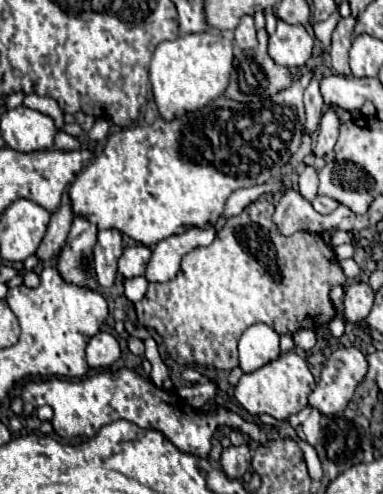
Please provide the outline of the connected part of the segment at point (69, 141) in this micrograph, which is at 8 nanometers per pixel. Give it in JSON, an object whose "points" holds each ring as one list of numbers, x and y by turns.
{"points":[[59,132,55,136,54,147,59,148,59,150,77,150,79,148,79,138,69,136,65,132]]}

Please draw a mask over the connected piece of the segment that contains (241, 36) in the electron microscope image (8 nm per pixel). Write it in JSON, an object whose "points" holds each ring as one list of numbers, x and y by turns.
{"points":[[243,16,239,26,235,28,235,42,241,50,249,50,257,46,257,38,255,38,255,22,253,16]]}

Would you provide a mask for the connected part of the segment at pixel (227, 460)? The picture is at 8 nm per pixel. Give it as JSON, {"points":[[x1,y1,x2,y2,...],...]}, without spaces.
{"points":[[247,444,241,446,229,446,223,450,221,454,221,464,223,464,223,472,229,478,241,478,249,466,251,466,251,452]]}

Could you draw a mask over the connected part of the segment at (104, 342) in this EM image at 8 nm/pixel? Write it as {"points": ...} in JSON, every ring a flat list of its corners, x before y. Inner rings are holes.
{"points":[[109,332,95,334,87,344,87,364,91,368,109,368,121,356,119,342]]}

